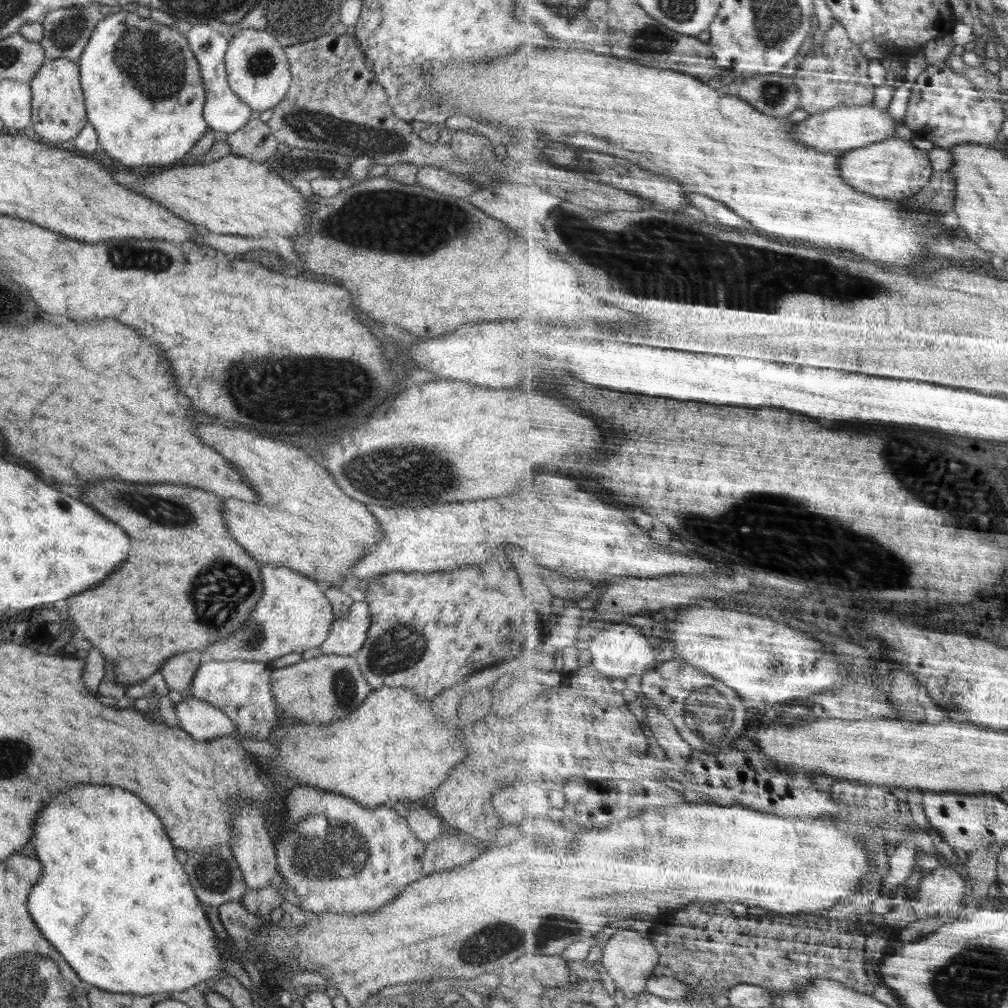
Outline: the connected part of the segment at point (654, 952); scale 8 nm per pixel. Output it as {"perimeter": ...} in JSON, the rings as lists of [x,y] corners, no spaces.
{"perimeter":[[[622,929],[618,930],[606,944],[601,961],[617,988],[624,992],[626,1000],[629,1001],[636,997],[640,998],[641,994],[646,992],[646,984],[655,975],[655,968],[661,961],[661,952],[651,936],[644,936],[636,930]]]}

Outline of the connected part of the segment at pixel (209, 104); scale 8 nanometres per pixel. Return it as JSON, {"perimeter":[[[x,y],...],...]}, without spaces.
{"perimeter":[[[192,25],[185,34],[189,47],[199,64],[199,71],[206,93],[206,103],[203,106],[203,117],[213,131],[230,133],[240,130],[249,120],[252,110],[229,87],[225,71],[225,54],[229,41],[208,25]]]}

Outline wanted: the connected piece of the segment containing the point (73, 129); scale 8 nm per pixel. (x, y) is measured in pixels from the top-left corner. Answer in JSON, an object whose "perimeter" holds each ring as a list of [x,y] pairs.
{"perimeter":[[[67,58],[47,59],[29,85],[32,93],[30,128],[52,145],[69,145],[88,123],[78,63]]]}

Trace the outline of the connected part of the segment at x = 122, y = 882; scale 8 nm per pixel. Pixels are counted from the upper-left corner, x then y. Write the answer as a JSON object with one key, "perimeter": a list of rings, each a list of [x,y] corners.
{"perimeter":[[[110,786],[70,788],[66,792],[56,794],[46,804],[46,808],[35,819],[33,834],[32,846],[34,846],[34,852],[43,867],[38,882],[31,886],[27,894],[26,907],[28,907],[30,917],[34,919],[34,924],[44,934],[44,938],[64,956],[64,960],[68,962],[82,982],[113,993],[146,996],[196,988],[204,981],[213,981],[222,973],[226,973],[215,941],[217,936],[214,931],[216,928],[210,928],[210,924],[208,924],[207,908],[204,908],[204,904],[199,902],[198,897],[194,894],[186,871],[176,858],[176,849],[168,837],[163,822],[140,798],[136,798],[134,794],[130,794],[122,788],[110,788]]]}

